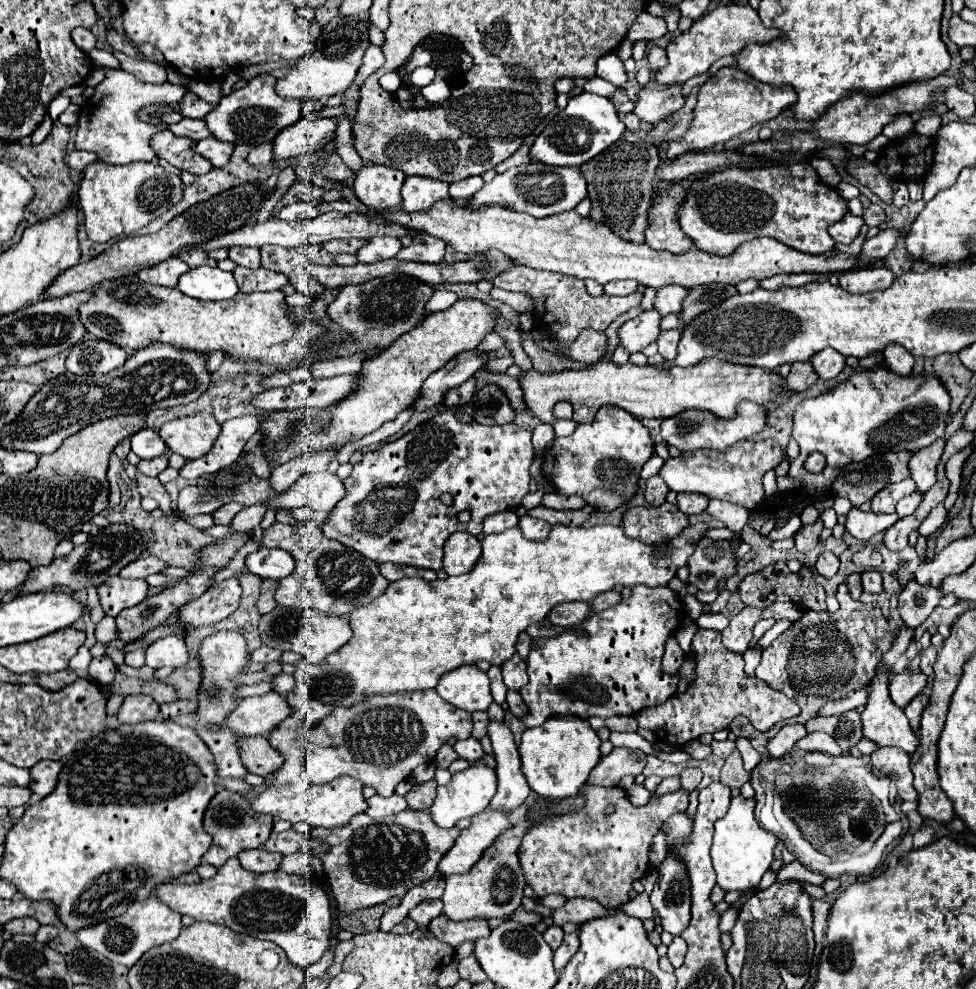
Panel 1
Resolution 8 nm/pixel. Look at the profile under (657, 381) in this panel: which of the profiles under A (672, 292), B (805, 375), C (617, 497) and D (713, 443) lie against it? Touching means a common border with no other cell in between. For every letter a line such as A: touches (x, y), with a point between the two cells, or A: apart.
A: apart
B: touches (786, 388)
C: touches (614, 406)
D: touches (719, 415)

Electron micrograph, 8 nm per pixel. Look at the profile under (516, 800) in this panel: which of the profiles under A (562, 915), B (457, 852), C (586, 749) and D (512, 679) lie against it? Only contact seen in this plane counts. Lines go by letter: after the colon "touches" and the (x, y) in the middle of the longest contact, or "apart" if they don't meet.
A: apart
B: touches (497, 810)
C: touches (521, 768)
D: apart

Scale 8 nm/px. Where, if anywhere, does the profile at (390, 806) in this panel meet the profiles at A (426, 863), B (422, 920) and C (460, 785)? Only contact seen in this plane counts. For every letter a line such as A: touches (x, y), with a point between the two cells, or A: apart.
A: touches (386, 817)
B: apart
C: apart

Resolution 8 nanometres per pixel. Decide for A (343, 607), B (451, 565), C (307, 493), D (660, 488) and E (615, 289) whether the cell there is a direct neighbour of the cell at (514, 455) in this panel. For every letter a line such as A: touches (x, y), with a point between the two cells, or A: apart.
A: touches (348, 547)
B: touches (448, 537)
C: touches (342, 497)
D: apart
E: apart

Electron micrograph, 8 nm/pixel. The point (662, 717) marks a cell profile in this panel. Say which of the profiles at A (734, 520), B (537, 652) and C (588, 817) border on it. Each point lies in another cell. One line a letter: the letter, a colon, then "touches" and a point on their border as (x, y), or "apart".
A: apart
B: touches (655, 705)
C: apart

